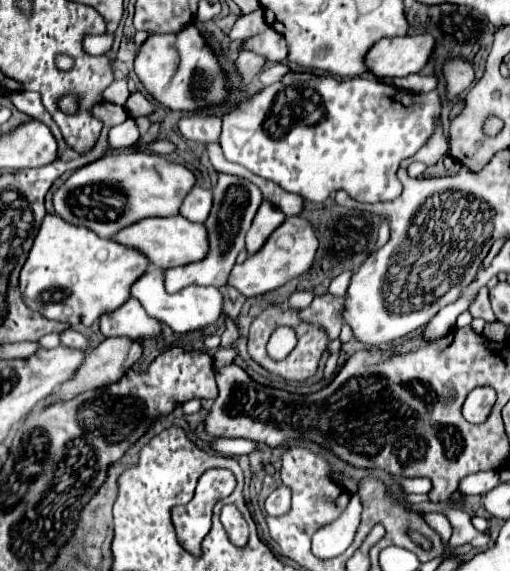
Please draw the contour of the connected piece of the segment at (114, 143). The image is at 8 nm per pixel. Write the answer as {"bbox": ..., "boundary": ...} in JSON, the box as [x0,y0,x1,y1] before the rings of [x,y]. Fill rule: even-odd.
{"bbox":[109,116,139,150],"boundary":[[[131,116],[123,124],[111,128],[111,132],[109,132],[109,144],[115,150],[127,148],[127,146],[135,144],[137,140],[139,140],[139,128]]]}

